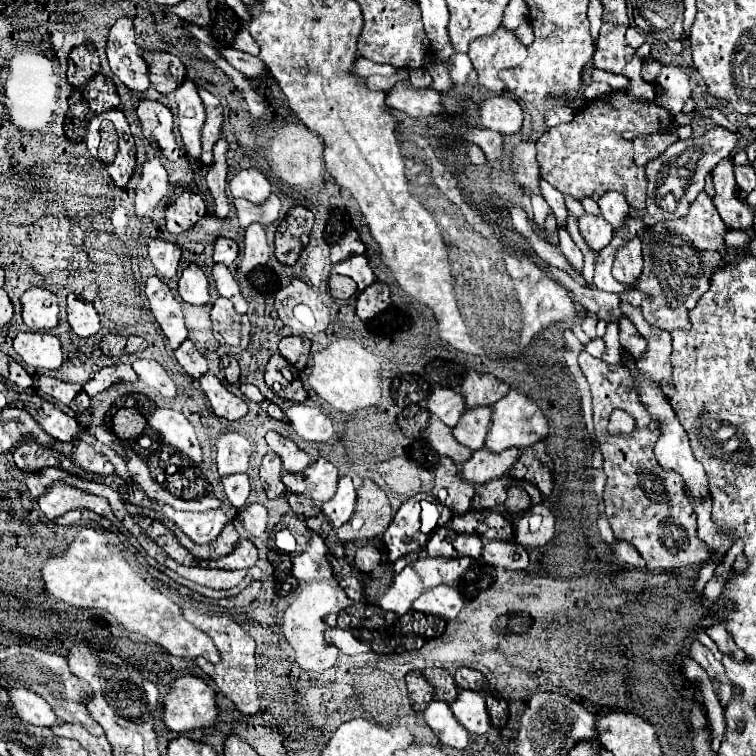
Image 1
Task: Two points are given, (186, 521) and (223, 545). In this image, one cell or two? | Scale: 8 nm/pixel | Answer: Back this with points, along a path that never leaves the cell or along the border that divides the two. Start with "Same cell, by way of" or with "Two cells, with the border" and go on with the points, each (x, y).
Two cells, with the border (184, 534), (194, 544), (209, 544), (218, 538), (220, 532), (223, 532), (226, 524), (229, 523)

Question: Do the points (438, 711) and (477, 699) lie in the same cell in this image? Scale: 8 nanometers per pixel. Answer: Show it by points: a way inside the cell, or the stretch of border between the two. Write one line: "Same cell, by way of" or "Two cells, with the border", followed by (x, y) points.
Two cells, with the border (450, 705), (450, 710), (453, 714), (453, 719), (456, 719), (457, 723), (461, 724), (461, 727), (464, 727), (465, 731), (468, 732)

